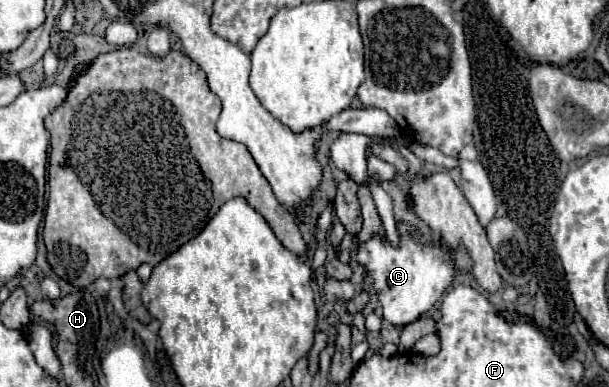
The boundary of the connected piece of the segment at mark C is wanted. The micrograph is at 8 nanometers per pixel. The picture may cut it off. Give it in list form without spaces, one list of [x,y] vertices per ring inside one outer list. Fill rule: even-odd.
[[[400,224],[400,248],[392,248],[388,242],[382,242],[378,236],[372,240],[358,244],[356,260],[366,266],[370,278],[374,280],[374,290],[384,308],[384,320],[394,326],[408,326],[416,322],[424,312],[428,312],[438,298],[442,298],[444,290],[452,286],[454,270],[470,270],[470,256],[462,248],[450,250],[440,246],[420,244],[408,236],[410,226]]]

